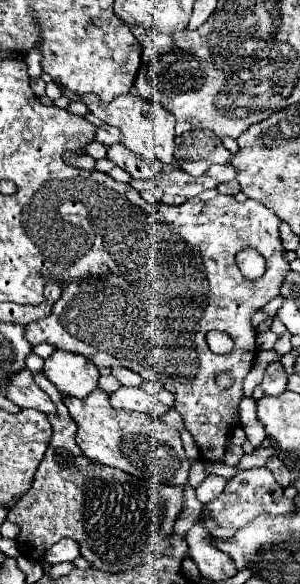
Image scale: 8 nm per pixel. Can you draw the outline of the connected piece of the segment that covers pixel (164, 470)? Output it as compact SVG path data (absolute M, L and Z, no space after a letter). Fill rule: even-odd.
M94 390L84 400L64 398L64 404L78 426L76 442L90 460L124 470L136 478L146 478L152 482L162 482L172 486L186 484L190 462L182 448L180 434L172 426L164 424L162 420L150 414L110 408L108 394L102 390Z

